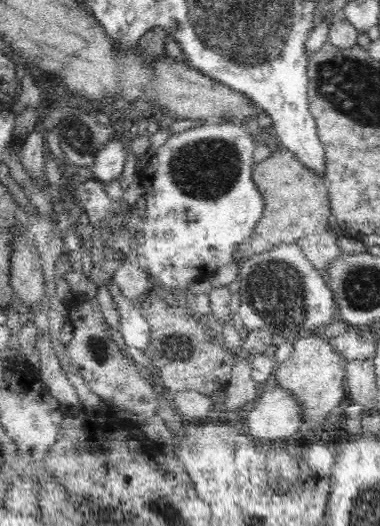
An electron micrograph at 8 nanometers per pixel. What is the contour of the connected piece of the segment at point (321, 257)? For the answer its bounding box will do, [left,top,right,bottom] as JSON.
[300,231,341,275]

